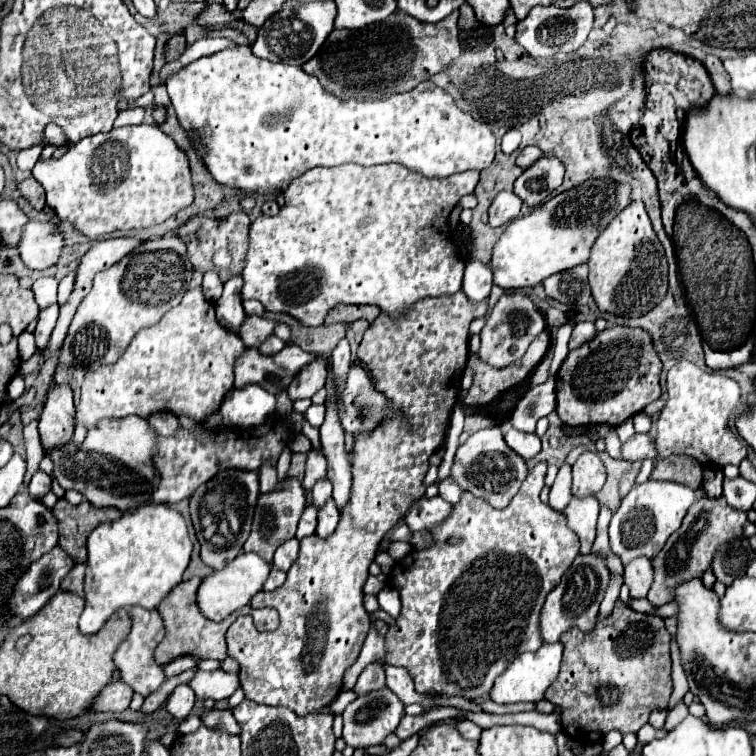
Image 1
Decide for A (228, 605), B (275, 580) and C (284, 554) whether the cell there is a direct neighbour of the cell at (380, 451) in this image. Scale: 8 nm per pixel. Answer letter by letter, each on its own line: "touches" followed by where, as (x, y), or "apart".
A: touches (254, 595)
B: touches (278, 587)
C: touches (296, 557)

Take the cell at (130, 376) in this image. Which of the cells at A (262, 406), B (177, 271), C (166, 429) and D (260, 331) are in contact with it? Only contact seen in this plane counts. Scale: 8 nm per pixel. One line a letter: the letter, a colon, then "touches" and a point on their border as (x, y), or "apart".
A: touches (224, 397)
B: touches (137, 333)
C: touches (163, 411)
D: touches (242, 341)

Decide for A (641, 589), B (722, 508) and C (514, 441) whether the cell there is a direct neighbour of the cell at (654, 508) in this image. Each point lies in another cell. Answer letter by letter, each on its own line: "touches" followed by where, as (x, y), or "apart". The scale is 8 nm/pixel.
A: touches (637, 557)
B: touches (677, 530)
C: apart

